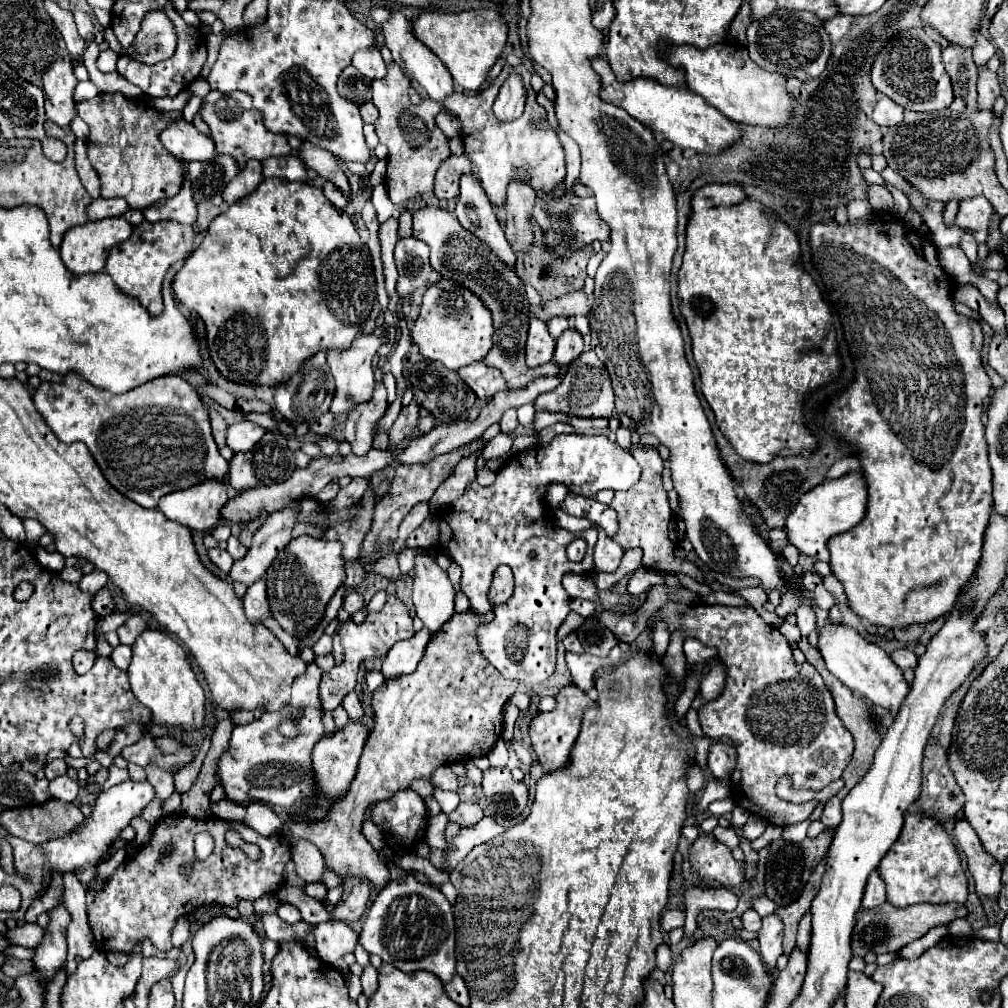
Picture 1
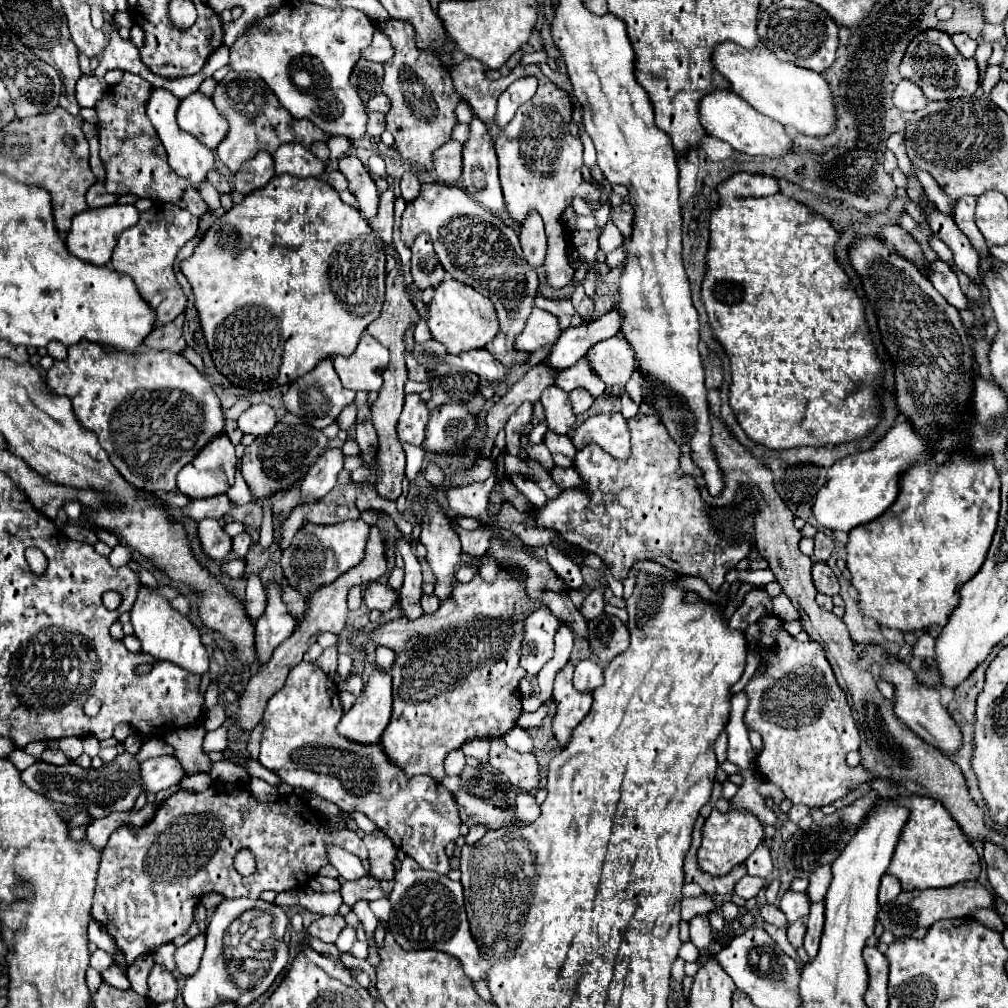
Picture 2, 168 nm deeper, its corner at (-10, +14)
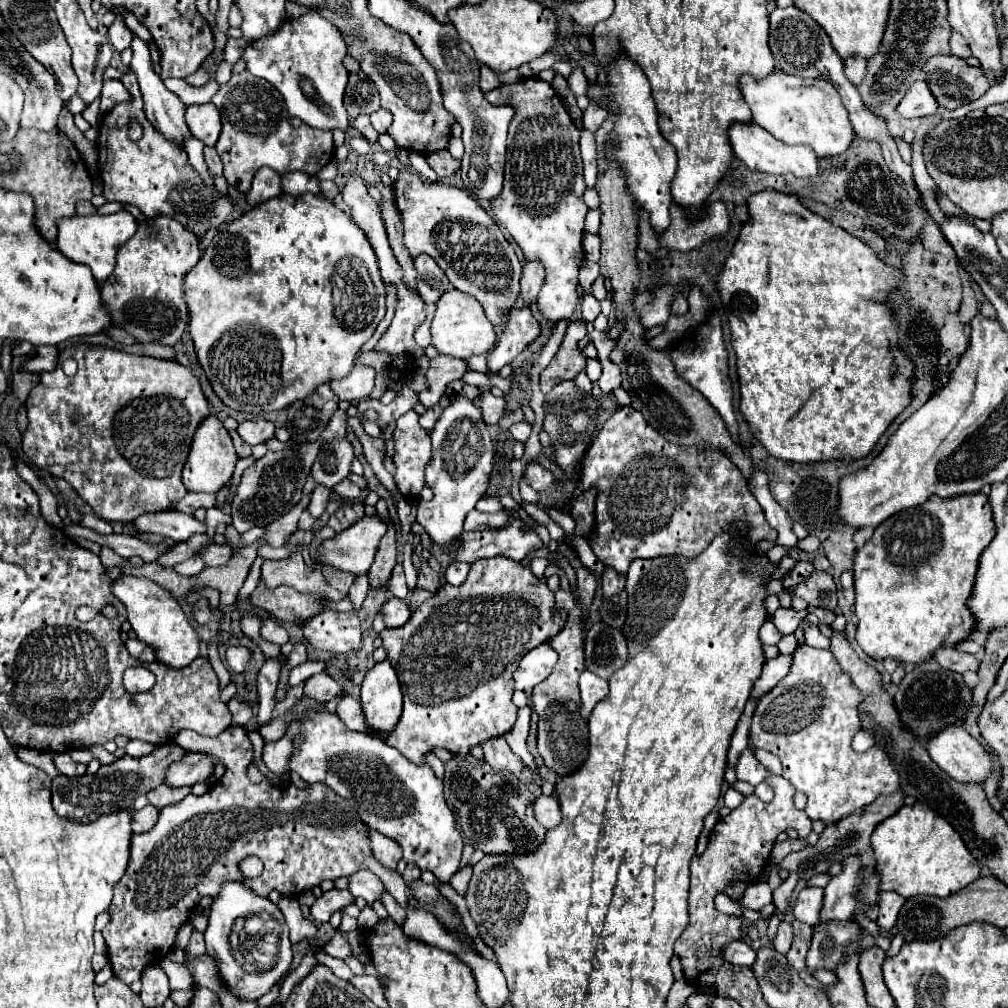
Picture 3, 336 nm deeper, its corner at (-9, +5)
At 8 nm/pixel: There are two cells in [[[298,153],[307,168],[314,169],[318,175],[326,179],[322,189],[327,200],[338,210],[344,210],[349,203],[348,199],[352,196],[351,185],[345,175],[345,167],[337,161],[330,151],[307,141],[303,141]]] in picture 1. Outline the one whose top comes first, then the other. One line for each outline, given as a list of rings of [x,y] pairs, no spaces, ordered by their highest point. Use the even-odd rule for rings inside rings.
[[[303,141],[298,153],[299,158],[307,168],[314,169],[326,181],[331,181],[339,188],[339,191],[342,191],[344,197],[350,199],[352,196],[351,185],[349,185],[349,179],[345,175],[345,167],[337,161],[337,158],[330,151]]]
[[[326,181],[322,189],[327,200],[329,200],[329,202],[331,202],[338,210],[344,210],[348,205],[348,199],[344,197],[342,191],[339,191],[339,188],[331,183],[331,181]]]

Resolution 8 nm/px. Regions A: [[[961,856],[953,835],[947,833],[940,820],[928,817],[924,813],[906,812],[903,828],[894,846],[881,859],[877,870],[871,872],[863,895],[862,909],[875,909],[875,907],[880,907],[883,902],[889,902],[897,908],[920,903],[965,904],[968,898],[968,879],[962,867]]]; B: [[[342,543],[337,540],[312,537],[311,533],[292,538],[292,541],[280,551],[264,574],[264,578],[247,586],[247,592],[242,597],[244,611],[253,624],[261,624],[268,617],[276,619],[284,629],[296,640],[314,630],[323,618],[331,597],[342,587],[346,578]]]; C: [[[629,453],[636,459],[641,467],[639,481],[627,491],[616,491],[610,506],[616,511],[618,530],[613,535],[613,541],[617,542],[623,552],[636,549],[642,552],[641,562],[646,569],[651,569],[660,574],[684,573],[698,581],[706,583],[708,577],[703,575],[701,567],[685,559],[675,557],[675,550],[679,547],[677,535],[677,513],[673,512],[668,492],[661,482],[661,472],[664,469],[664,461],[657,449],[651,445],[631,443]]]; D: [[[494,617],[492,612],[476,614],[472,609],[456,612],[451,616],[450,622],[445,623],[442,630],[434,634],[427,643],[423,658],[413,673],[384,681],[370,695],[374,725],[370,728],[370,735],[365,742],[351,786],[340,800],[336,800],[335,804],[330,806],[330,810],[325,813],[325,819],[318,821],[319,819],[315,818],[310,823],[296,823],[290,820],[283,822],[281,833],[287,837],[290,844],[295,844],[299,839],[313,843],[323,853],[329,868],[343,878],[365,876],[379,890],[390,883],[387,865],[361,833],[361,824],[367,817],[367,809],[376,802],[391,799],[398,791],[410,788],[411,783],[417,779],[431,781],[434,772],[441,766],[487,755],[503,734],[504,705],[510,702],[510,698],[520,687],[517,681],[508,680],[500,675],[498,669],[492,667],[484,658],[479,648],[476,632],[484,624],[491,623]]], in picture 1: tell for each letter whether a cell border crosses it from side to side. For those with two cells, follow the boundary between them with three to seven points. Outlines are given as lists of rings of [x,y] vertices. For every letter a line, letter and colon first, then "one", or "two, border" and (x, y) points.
A: two, border (876, 870), (885, 886), (886, 901)
B: two, border (264, 578), (267, 601), (272, 616)
C: one
D: one

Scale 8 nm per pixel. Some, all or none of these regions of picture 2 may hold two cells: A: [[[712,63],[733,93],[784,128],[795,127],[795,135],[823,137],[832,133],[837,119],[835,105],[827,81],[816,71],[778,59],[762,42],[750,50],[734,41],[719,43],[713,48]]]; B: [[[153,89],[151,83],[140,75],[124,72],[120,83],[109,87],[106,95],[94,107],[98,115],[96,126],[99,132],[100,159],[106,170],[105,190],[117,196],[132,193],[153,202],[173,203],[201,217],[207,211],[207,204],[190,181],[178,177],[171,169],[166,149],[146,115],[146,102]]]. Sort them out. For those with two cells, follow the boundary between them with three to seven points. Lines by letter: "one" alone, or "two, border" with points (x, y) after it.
A: one
B: one

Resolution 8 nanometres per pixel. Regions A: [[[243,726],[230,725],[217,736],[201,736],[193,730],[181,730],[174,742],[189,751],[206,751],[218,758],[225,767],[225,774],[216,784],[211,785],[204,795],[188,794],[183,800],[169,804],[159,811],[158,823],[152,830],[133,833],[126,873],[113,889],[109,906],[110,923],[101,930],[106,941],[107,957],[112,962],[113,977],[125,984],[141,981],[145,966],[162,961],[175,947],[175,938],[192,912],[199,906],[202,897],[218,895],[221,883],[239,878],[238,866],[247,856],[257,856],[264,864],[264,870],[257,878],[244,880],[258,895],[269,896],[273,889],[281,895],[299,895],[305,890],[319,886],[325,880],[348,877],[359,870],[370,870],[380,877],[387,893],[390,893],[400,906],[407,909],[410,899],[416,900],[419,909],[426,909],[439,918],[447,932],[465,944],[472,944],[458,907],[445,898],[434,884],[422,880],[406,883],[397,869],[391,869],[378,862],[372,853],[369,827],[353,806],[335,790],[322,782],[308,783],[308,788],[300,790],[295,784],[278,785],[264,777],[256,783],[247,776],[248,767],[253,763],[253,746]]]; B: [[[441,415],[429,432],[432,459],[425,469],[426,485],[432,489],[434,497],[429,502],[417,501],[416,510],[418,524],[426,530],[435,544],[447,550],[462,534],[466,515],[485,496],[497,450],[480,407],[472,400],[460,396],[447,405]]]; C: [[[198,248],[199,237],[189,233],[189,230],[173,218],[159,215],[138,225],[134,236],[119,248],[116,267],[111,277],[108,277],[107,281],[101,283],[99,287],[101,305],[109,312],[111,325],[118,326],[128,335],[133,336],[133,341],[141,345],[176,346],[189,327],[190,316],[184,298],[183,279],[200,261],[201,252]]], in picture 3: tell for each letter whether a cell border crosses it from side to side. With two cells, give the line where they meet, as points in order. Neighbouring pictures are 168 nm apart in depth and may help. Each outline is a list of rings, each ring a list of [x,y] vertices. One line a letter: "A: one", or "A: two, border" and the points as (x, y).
A: one
B: one
C: one

